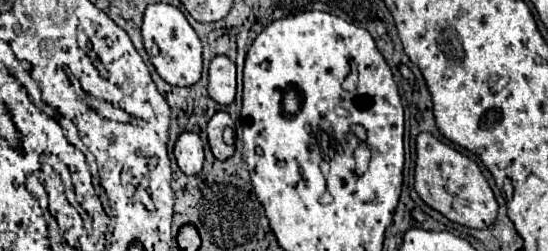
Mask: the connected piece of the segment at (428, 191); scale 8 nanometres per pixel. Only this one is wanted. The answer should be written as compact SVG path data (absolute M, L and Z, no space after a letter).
M431 133L417 135L417 159L415 159L415 191L433 209L443 213L453 223L487 229L497 217L495 195L483 177L477 163L459 151L439 143Z

